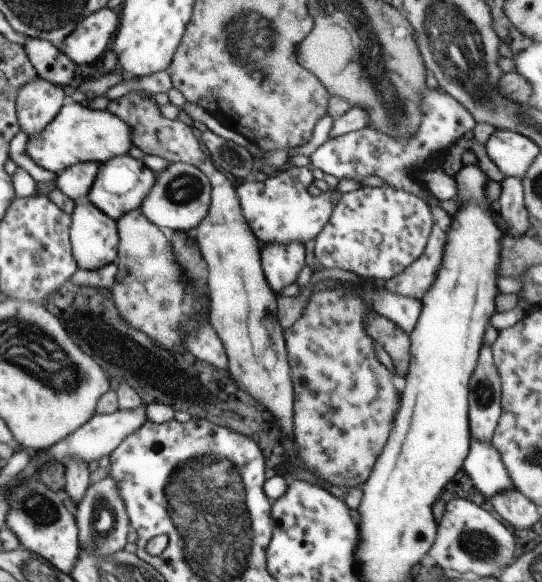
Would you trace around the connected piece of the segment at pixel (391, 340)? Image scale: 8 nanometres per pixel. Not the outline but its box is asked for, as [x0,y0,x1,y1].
[366,311,410,376]

